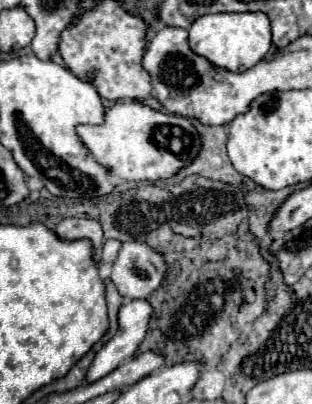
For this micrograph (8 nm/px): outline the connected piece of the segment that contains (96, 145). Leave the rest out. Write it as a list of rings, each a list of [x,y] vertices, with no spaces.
[[[122,100],[106,110],[106,118],[98,126],[78,126],[76,132],[96,160],[108,166],[114,178],[124,180],[166,180],[196,160],[202,138],[192,120],[178,114],[154,110],[142,102]]]

